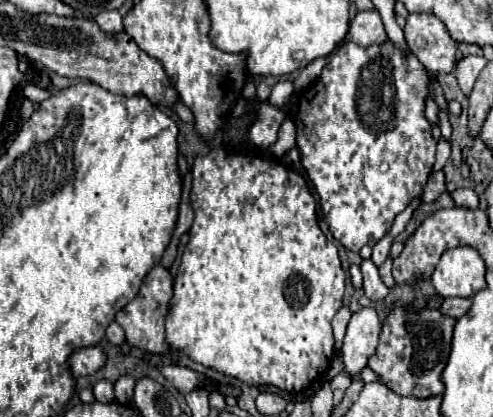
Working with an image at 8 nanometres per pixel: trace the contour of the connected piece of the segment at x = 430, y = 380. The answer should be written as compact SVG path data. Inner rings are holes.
M398 301L382 323L380 345L368 359L368 367L380 377L380 383L404 397L434 397L444 393L440 373L450 355L454 317L440 313L440 309L414 311L408 303Z

